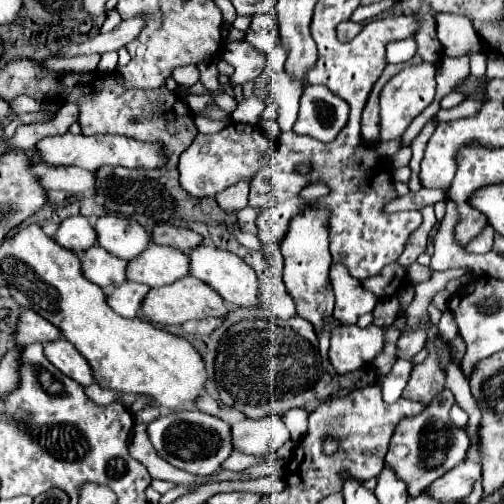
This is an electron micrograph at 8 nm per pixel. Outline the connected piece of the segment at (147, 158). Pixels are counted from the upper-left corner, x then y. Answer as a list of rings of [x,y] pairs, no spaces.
[[[71,132],[63,136],[43,138],[37,144],[41,158],[53,166],[81,166],[85,170],[99,170],[101,166],[123,166],[123,168],[144,168],[146,170],[162,167],[167,158],[162,153],[161,144],[135,142],[125,136],[73,136]]]

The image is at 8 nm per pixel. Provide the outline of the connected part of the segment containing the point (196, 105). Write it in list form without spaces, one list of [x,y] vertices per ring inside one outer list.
[[[187,94],[185,96],[185,102],[197,114],[199,110],[207,108],[207,104],[211,104],[211,96],[193,96],[193,94]]]

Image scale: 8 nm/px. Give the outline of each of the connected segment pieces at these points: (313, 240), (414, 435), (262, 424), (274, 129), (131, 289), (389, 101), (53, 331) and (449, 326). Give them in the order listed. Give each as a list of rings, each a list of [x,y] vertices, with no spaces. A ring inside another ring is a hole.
[[[307,208],[301,214],[297,214],[289,224],[287,238],[281,244],[281,252],[285,258],[283,282],[287,286],[289,296],[295,300],[297,316],[311,322],[315,334],[321,336],[327,318],[331,318],[333,312],[333,290],[329,284],[331,254],[329,254],[329,236],[327,236],[327,212]]]
[[[443,390],[429,402],[423,414],[415,418],[403,418],[403,422],[399,422],[399,426],[395,428],[389,452],[385,456],[385,464],[391,466],[401,480],[405,480],[409,496],[419,496],[433,480],[437,480],[465,460],[471,440],[461,428],[453,430],[449,418],[453,402],[453,394],[449,390]]]
[[[281,414],[263,416],[257,420],[245,418],[231,426],[231,434],[237,450],[255,456],[269,456],[269,460],[275,456],[275,450],[289,440],[289,430]]]
[[[263,120],[263,122],[261,122],[261,128],[265,130],[267,138],[271,138],[271,142],[273,142],[273,150],[275,150],[275,148],[277,148],[277,140],[279,140],[279,134],[281,134],[277,120]]]
[[[123,282],[123,286],[105,292],[107,294],[107,304],[121,316],[135,318],[141,314],[141,300],[149,292],[147,284],[137,284],[137,282]]]
[[[417,64],[411,68],[401,70],[397,76],[393,76],[385,88],[381,90],[381,134],[379,142],[387,142],[393,138],[399,138],[407,127],[413,122],[415,116],[419,116],[435,98],[435,64]],[[419,100],[419,104],[415,104]]]
[[[23,310],[15,324],[15,344],[31,344],[31,342],[51,342],[57,340],[61,334],[55,326],[51,326],[45,318],[35,314],[33,310]]]
[[[448,309],[442,313],[438,324],[439,336],[446,342],[451,341],[458,334],[458,327],[452,312]]]

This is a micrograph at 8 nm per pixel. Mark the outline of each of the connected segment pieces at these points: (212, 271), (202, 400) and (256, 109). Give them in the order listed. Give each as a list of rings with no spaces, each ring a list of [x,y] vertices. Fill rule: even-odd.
[[[199,244],[199,246],[195,246],[195,250],[189,252],[189,258],[191,258],[191,276],[209,284],[211,288],[215,288],[217,294],[225,302],[229,302],[233,306],[243,306],[243,308],[253,308],[261,302],[257,276],[253,272],[253,268],[249,268],[237,254],[233,254],[229,250],[221,250],[217,246]]]
[[[201,394],[201,396],[197,398],[197,402],[195,402],[195,408],[197,408],[197,410],[203,410],[203,412],[209,412],[209,414],[213,414],[213,416],[219,414],[219,404],[217,404],[209,394]]]
[[[251,94],[247,100],[239,103],[232,112],[232,121],[244,124],[257,124],[264,108],[263,100],[259,100],[255,94]]]

